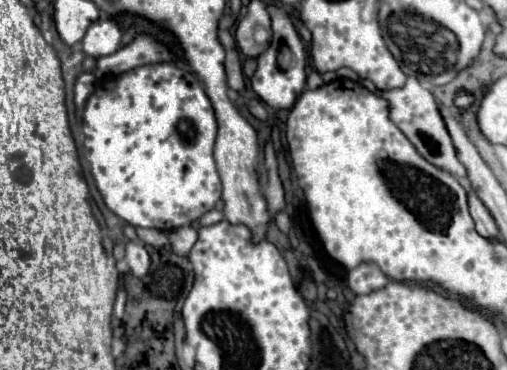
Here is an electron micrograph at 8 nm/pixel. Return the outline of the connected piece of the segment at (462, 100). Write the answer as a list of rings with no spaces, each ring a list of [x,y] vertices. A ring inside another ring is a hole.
[[[458,89],[454,103],[456,103],[456,107],[458,107],[460,111],[464,111],[464,109],[468,109],[468,107],[474,103],[474,95],[472,95],[470,91],[466,91],[466,89]]]

